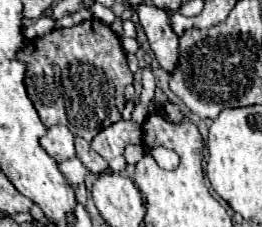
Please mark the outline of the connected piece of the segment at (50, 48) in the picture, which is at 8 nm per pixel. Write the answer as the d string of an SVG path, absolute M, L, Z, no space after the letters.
M89 19L69 29L53 29L39 39L27 41L27 45L17 53L17 59L27 63L25 87L43 125L53 127L61 123L69 127L75 137L83 137L85 141L91 141L105 125L113 123L111 113L117 107L117 87L129 85L133 81L133 73L127 67L127 55L121 47L119 37L99 19Z

